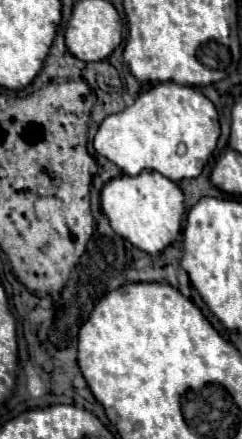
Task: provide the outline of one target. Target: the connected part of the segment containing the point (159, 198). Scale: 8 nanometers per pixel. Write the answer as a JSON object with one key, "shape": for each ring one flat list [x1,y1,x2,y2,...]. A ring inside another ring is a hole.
{"shape":[[142,170,138,176,122,174,102,188,102,212,108,216,116,234,130,240,148,254,158,254,174,244,182,230,184,194,176,182,156,170]]}

